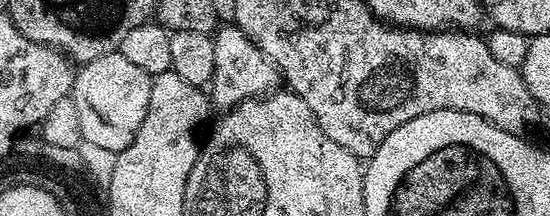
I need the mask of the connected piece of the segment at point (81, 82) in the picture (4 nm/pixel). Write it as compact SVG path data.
M119 51L83 62L75 75L70 96L78 110L84 140L114 154L130 147L138 127L142 127L142 119L146 119L146 107L150 107L152 76L129 63Z

